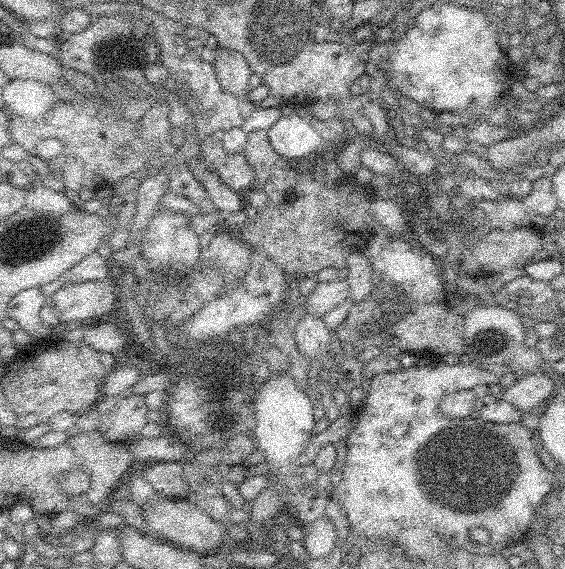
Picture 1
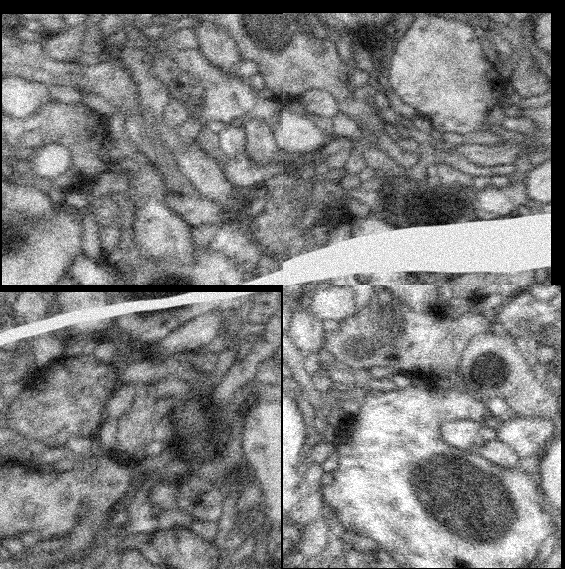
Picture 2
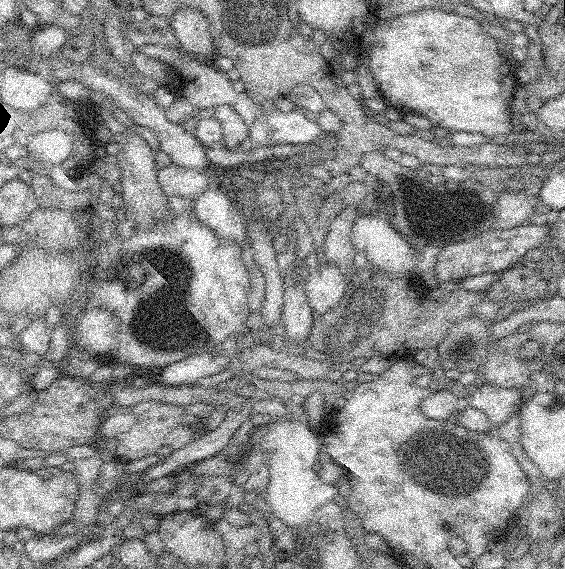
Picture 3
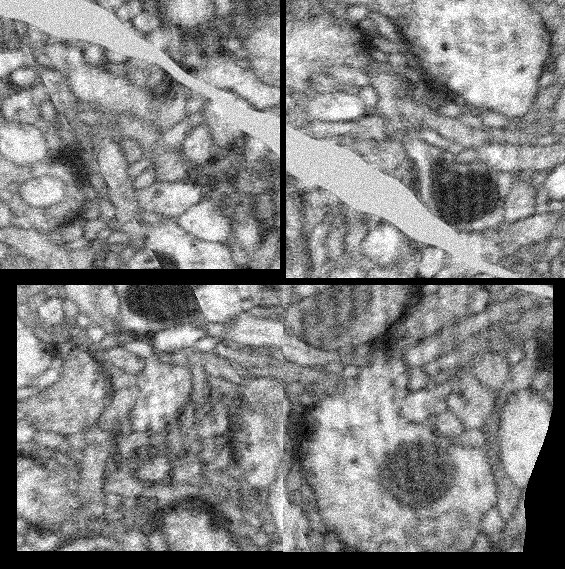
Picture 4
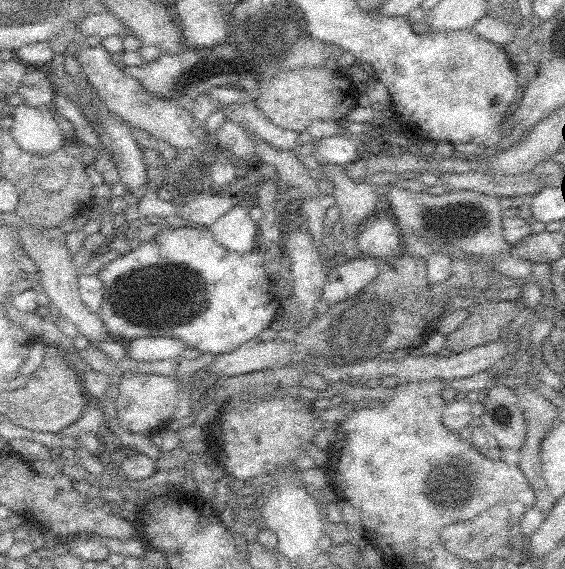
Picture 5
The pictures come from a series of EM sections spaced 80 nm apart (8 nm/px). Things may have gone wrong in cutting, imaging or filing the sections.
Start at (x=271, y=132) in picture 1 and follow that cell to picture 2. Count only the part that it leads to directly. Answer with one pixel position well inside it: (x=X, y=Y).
(x=283, y=129)

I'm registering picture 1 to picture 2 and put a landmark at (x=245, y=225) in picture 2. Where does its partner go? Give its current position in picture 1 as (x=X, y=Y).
(x=239, y=225)

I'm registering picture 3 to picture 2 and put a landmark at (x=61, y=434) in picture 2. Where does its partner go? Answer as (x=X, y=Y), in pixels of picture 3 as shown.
(x=58, y=441)

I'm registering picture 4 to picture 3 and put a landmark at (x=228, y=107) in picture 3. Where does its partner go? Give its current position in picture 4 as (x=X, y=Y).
(x=233, y=90)

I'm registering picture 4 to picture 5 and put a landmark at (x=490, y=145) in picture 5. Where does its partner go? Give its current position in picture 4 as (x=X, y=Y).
(x=512, y=114)

